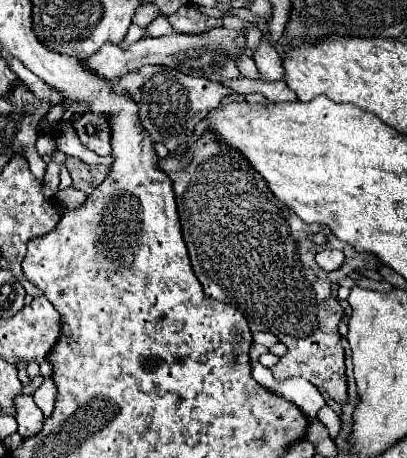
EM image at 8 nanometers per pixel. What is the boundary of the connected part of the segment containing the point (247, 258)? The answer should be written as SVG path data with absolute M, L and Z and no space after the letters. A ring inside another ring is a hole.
M205 133L197 143L193 143L181 161L175 155L161 159L161 169L173 181L175 201L183 227L183 239L189 251L193 271L197 273L197 279L203 285L205 295L237 307L249 321L251 333L269 331L277 335L281 343L287 345L287 355L283 355L279 363L271 367L271 373L277 381L285 381L289 377L303 377L309 383L313 383L319 391L329 393L337 403L347 401L347 379L343 363L345 359L341 339L337 333L337 325L345 311L339 305L339 301L333 299L331 285L339 279L349 277L349 273L357 269L377 271L379 261L371 255L357 253L351 245L341 243L335 237L327 237L325 245L313 243L309 237L317 231L327 229L323 229L321 225L307 225L297 215L293 215L289 207L281 205L273 197L263 177L255 169L251 169L251 165L241 153L217 143L211 133ZM321 249L341 249L345 253L345 265L337 271L325 273L315 263L315 253Z

